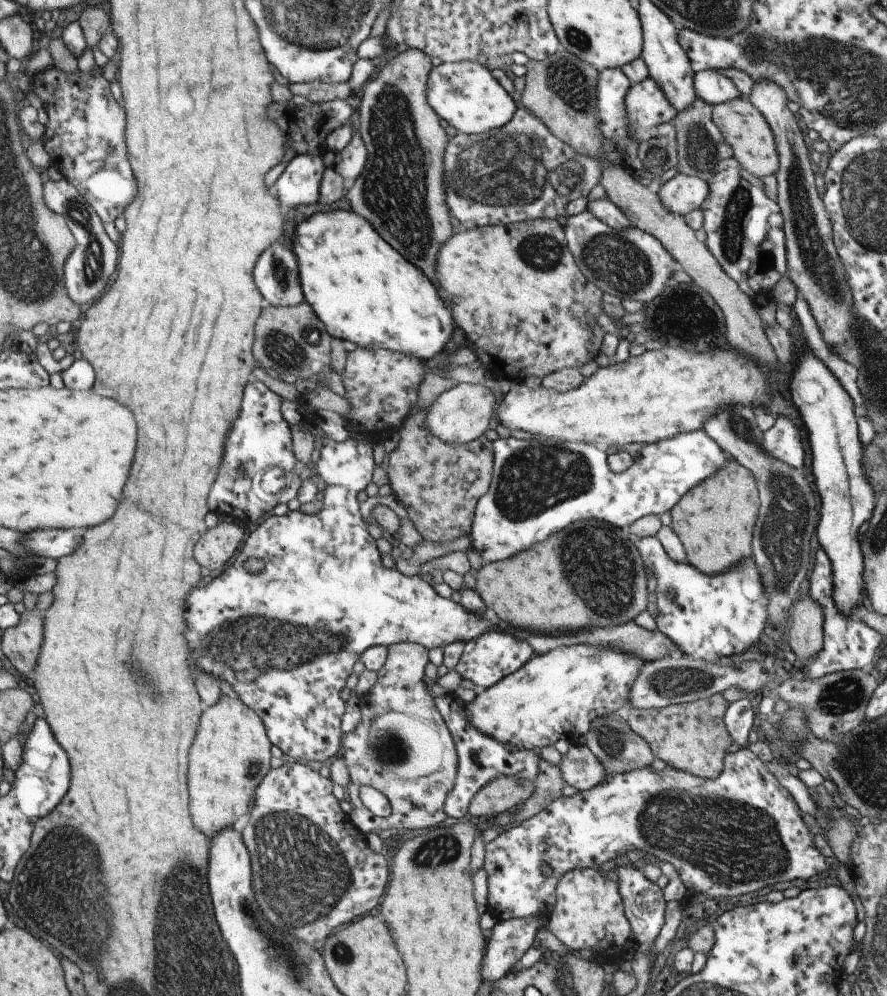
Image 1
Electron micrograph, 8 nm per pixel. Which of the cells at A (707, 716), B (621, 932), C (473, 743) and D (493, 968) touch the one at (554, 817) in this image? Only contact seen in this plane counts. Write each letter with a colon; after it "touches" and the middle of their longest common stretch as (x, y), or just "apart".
A: touches (698, 776)
B: touches (557, 882)
C: apart
D: touches (522, 916)

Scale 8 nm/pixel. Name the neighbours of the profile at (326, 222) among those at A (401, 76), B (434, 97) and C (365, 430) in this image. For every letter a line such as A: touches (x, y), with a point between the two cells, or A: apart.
A: touches (392, 247)
B: apart
C: touches (394, 351)

